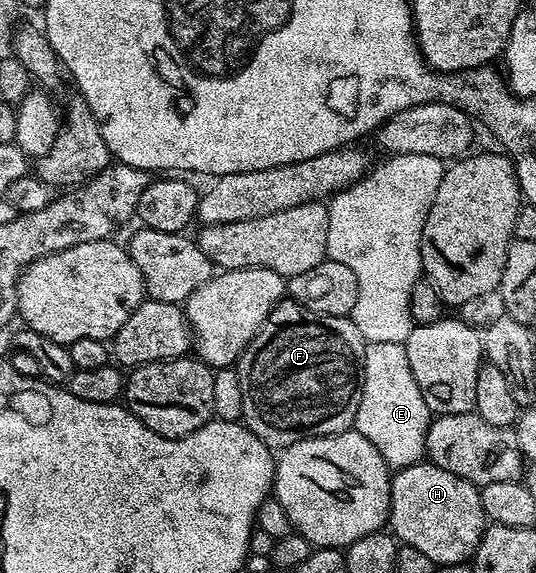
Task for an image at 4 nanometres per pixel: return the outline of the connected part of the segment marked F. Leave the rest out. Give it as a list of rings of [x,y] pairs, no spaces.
[[[283,300],[235,363],[243,388],[244,425],[270,448],[354,429],[366,345],[352,317],[327,316]]]

